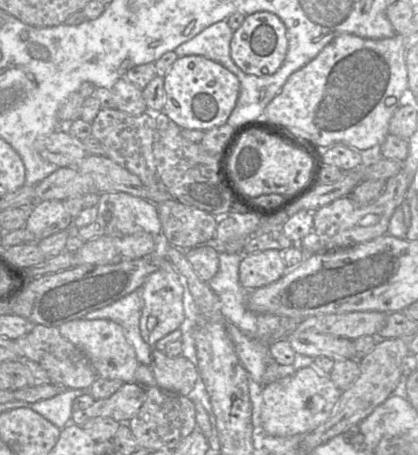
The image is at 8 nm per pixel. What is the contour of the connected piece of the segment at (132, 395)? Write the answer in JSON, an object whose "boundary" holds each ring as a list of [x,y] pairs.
{"boundary":[[[137,382],[124,383],[113,395],[105,399],[94,400],[93,404],[84,410],[72,411],[71,421],[78,426],[82,426],[89,419],[95,417],[109,417],[120,423],[128,423],[135,416],[144,402],[146,388]]]}

